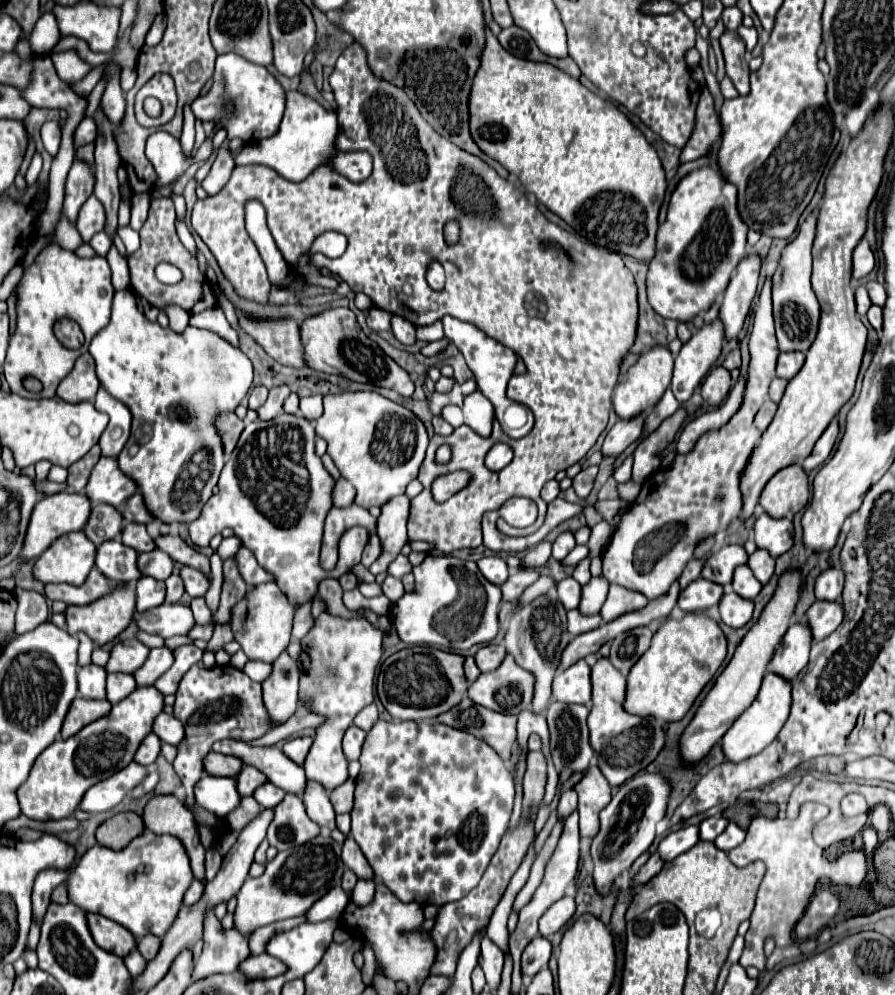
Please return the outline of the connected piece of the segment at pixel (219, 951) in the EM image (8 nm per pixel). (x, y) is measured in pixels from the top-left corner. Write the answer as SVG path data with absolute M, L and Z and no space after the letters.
M209 908L203 920L203 954L195 962L193 978L205 978L211 974L227 974L235 972L239 964L251 956L247 946L247 938L237 930L225 930L221 920L215 916L215 910Z

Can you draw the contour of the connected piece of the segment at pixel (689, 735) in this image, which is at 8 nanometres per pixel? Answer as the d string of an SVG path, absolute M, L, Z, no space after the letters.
M783 576L783 580L779 580L779 592L775 592L771 602L763 610L759 622L747 632L743 642L737 646L731 662L719 674L715 686L711 688L707 698L701 702L695 718L685 728L685 732L681 736L681 748L683 748L683 756L687 756L687 760L699 760L699 756L703 756L703 752L707 752L707 748L711 748L711 744L719 742L723 738L723 734L727 732L727 728L731 728L731 724L735 722L735 716L739 716L739 712L743 712L743 708L747 708L747 704L751 704L751 700L757 696L765 666L767 666L769 658L773 656L775 648L779 646L783 632L787 632L787 626L789 626L791 614L797 606L801 588L803 588L801 584L795 584L795 576Z

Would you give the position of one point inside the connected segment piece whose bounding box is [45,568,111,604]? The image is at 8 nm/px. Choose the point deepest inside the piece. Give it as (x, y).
(96, 583)

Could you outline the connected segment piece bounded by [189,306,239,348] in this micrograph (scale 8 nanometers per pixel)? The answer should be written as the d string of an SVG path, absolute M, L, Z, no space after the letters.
M217 306L213 310L205 310L205 312L199 312L199 314L191 314L189 318L189 326L195 326L195 328L205 328L205 330L211 330L215 332L219 338L223 338L225 342L229 342L231 346L239 348L239 336L237 332L229 326L223 310Z

